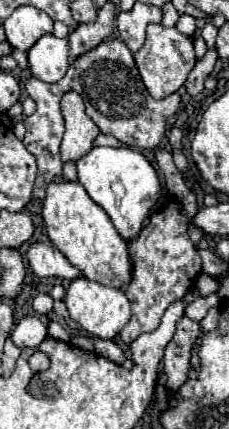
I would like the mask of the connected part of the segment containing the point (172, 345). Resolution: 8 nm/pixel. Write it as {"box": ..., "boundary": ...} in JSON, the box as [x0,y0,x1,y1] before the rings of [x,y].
{"box":[163,318,201,394],"boundary":[[[181,318],[177,322],[175,336],[165,346],[165,356],[163,356],[163,372],[167,376],[165,388],[169,394],[177,392],[183,386],[183,382],[187,382],[191,350],[199,336],[201,336],[199,322],[191,318]]]}

